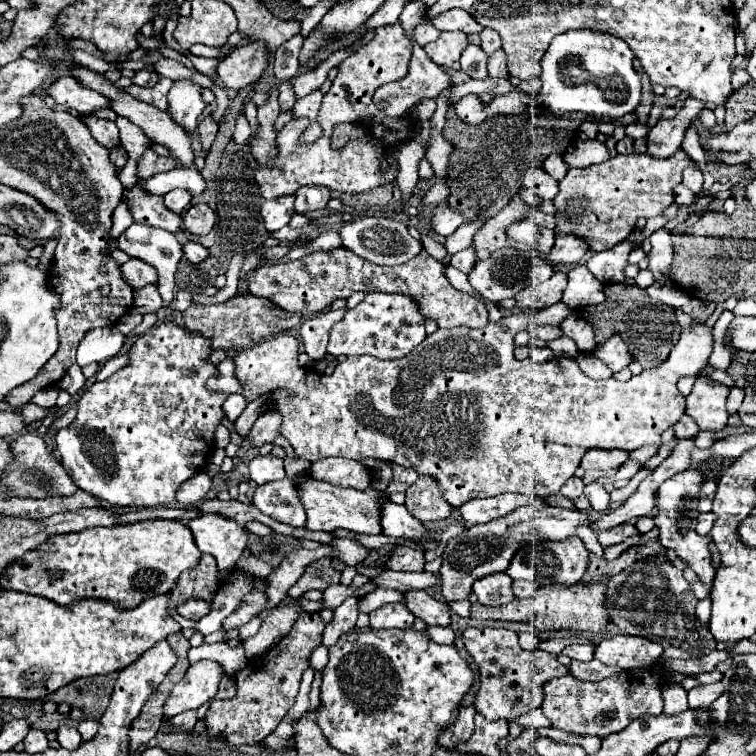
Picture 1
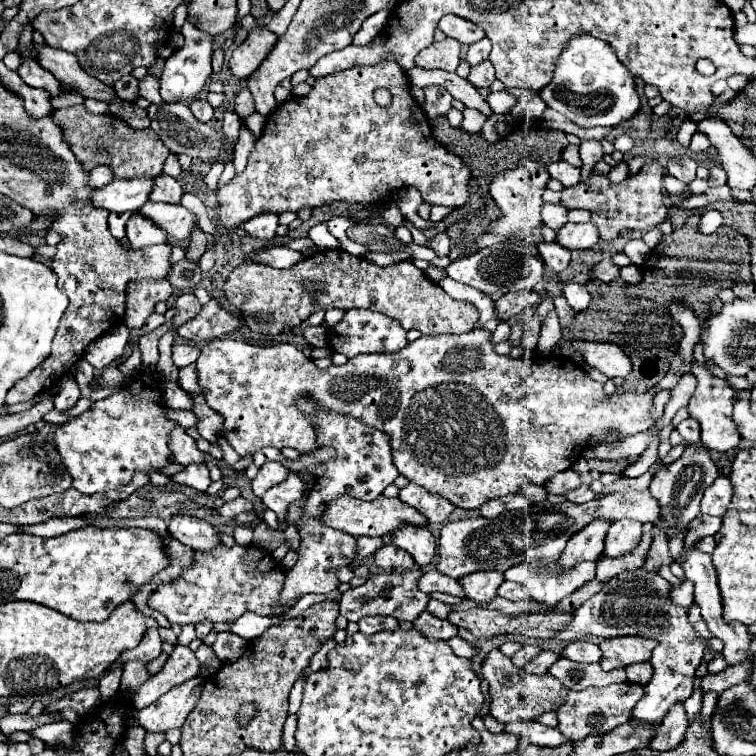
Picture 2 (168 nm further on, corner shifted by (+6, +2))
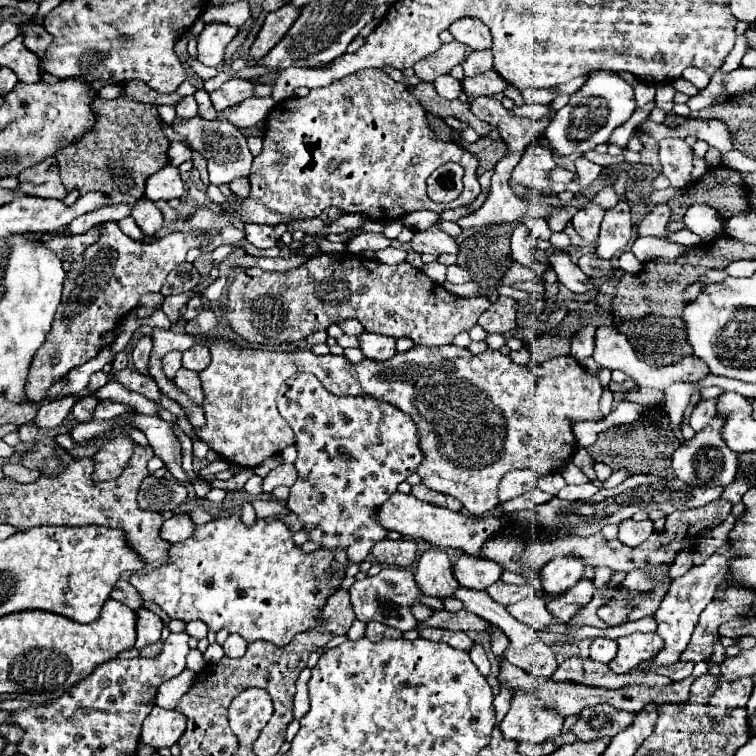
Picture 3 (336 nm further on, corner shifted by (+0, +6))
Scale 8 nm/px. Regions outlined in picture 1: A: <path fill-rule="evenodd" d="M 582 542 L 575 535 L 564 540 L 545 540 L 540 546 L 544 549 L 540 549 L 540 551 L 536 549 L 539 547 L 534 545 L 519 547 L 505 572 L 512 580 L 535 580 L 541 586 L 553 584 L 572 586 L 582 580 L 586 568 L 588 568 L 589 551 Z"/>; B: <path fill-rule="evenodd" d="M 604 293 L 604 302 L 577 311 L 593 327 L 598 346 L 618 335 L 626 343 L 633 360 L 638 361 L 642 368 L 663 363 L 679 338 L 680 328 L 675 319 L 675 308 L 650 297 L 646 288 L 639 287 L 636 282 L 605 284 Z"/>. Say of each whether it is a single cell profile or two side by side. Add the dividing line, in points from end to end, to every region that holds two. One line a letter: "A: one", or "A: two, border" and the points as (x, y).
A: one
B: one

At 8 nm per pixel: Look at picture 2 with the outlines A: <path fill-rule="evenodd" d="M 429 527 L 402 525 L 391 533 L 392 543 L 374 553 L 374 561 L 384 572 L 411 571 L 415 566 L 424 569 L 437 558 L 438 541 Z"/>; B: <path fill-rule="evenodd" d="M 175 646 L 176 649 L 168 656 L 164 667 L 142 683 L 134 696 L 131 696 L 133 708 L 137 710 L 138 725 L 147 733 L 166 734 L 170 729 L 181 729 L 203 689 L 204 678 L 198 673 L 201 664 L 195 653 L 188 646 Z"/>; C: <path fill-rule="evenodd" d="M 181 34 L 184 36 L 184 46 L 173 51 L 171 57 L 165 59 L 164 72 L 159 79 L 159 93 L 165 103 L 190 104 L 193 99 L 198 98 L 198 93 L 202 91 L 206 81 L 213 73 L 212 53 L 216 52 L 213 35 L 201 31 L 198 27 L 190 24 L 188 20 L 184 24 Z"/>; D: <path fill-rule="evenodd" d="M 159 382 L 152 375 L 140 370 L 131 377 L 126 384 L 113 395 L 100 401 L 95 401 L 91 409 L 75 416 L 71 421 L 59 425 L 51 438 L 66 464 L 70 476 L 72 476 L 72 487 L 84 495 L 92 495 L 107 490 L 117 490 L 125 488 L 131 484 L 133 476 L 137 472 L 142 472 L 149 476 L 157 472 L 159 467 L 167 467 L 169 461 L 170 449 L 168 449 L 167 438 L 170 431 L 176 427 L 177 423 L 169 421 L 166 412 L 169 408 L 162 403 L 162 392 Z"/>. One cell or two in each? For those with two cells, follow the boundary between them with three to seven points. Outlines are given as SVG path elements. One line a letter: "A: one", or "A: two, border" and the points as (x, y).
A: two, border (391, 543), (403, 548), (411, 556), (415, 564)
B: two, border (198, 676), (176, 684), (153, 702), (137, 710)
C: one
D: one

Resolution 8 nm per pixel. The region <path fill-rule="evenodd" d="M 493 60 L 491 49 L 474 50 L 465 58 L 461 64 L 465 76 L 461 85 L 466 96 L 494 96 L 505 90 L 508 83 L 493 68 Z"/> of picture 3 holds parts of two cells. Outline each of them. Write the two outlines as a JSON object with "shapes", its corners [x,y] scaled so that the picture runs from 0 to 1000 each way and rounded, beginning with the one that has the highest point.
{"shapes":[[[[649,65],[627,66],[615,81],[611,82],[611,89],[615,102],[628,102],[652,91],[653,73]]],[[[646,91],[628,102],[615,102],[610,107],[612,123],[620,130],[628,127],[653,127],[664,123],[672,110],[655,91]]]]}

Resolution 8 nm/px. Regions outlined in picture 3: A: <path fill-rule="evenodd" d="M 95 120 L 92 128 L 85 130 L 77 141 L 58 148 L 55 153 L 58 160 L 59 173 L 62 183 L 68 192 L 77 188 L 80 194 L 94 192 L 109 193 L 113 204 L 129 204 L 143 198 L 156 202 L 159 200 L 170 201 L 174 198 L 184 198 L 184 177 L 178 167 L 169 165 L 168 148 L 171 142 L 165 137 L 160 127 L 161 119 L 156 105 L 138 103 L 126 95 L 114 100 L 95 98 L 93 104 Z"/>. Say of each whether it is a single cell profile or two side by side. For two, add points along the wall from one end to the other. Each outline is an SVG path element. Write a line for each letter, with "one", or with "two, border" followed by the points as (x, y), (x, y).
A: two, border (168, 165), (166, 164), (154, 172), (145, 181), (145, 197)

